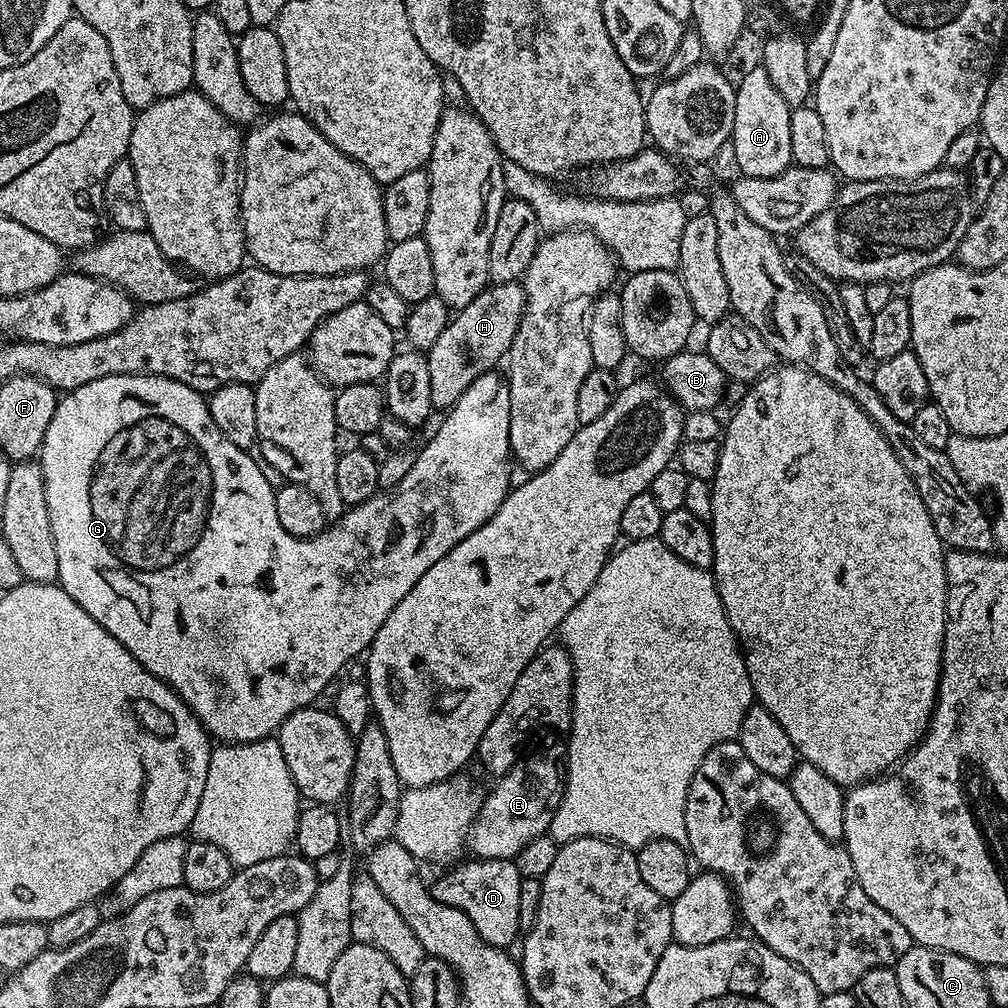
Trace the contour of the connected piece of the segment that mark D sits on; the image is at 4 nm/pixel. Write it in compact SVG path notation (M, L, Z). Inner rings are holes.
M471 859L470 864L462 864L452 869L446 876L440 876L436 881L431 881L430 891L434 899L446 906L454 906L454 910L462 910L474 922L474 930L490 946L507 949L510 942L521 935L518 922L518 890L522 879L522 871L516 865L515 859L510 860L482 860Z

